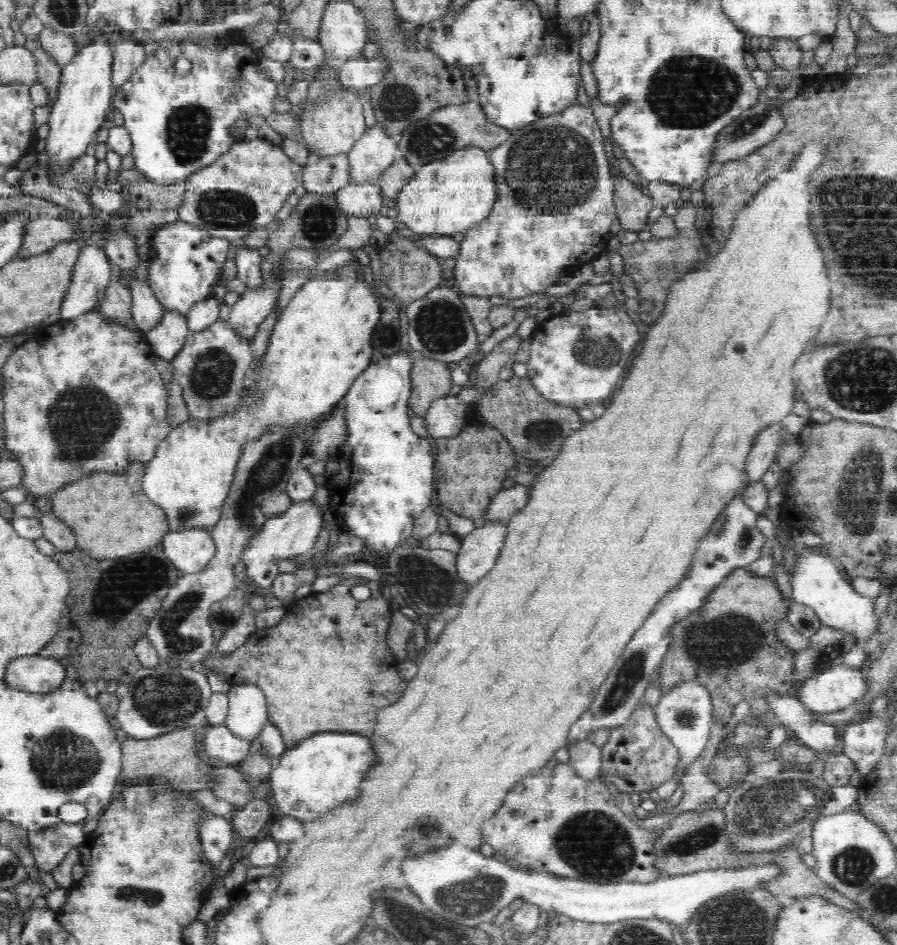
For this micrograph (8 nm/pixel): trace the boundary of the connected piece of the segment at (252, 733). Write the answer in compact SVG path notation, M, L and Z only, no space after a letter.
M236 684L227 695L229 709L223 724L238 739L253 741L269 722L265 694L255 684Z

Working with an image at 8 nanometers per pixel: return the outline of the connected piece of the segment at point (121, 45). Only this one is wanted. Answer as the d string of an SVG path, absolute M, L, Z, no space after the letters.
M126 35L113 46L112 82L121 87L130 80L133 72L147 60L146 52L140 42Z

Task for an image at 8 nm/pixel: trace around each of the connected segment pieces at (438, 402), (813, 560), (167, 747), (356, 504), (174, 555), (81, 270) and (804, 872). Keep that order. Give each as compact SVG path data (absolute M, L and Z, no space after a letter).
M448 396L432 400L432 406L426 412L426 426L434 438L452 438L460 434L462 426L470 416L470 406L460 404L458 398Z
M804 550L791 574L794 601L814 610L821 626L831 626L844 634L855 636L856 644L863 645L880 629L880 617L874 613L875 599L865 598L848 583L837 566L818 550Z
M185 728L176 729L174 732L155 736L147 740L137 740L129 738L121 743L123 754L123 767L118 780L120 784L136 784L140 776L159 776L156 784L175 784L175 788L184 792L192 790L204 790L210 786L208 784L208 768L212 766L210 758L202 758L196 752L196 740L194 740L194 730Z
M398 350L394 352L392 356L384 356L383 359L378 361L377 364L371 364L364 370L360 376L353 382L353 385L348 389L346 395L343 396L340 403L345 406L344 420L346 423L346 438L341 444L338 450L338 474L336 477L329 481L330 489L330 506L327 507L328 514L333 514L336 519L336 524L339 526L339 530L344 533L362 539L368 549L375 551L377 554L382 552L393 551L395 548L404 546L404 541L410 538L414 531L415 521L422 514L422 511L426 511L430 507L432 500L432 492L434 492L434 478L435 478L435 457L431 441L427 437L420 437L418 434L412 431L410 427L410 418L408 417L408 404L411 396L411 368L413 365L413 359L410 359L410 355L406 351Z
M204 528L168 532L161 543L170 562L186 575L204 570L217 550L210 530Z
M84 246L62 302L59 317L71 319L94 311L106 287L112 282L111 261L102 247Z
M791 845L789 849L779 852L777 864L787 873L767 880L763 888L767 888L771 894L779 894L780 898L787 902L800 896L822 896L824 900L830 900L840 908L858 913L868 921L868 915L864 914L864 909L858 907L856 901L844 898L840 892L822 882L812 868L804 864L797 848Z

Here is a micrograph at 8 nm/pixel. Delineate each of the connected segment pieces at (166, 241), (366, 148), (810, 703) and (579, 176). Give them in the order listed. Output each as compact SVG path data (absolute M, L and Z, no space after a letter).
M178 220L168 223L154 234L154 240L150 240L150 245L156 250L156 258L149 267L145 282L165 309L186 315L190 307L208 298L210 290L218 284L230 243L230 240L212 236L189 222Z
M376 123L347 152L350 183L379 184L382 173L394 162L397 145L385 128Z
M846 664L822 669L800 686L798 699L810 711L827 713L850 708L856 700L864 698L868 683L864 669L854 669Z
M574 103L567 106L563 111L514 131L504 144L487 151L488 160L496 168L496 174L494 174L496 176L496 182L494 182L497 190L496 202L493 204L490 216L465 231L464 239L459 242L459 251L454 257L456 266L453 268L453 286L456 290L468 296L484 298L490 298L491 296L501 296L507 299L526 298L530 294L544 293L546 288L554 285L556 280L562 278L564 274L574 273L580 266L592 263L599 258L600 254L607 252L607 244L611 234L610 226L612 226L612 222L616 220L617 216L615 215L615 204L613 203L615 187L613 177L610 174L610 166L608 166L608 158L604 153L604 137L591 107Z

